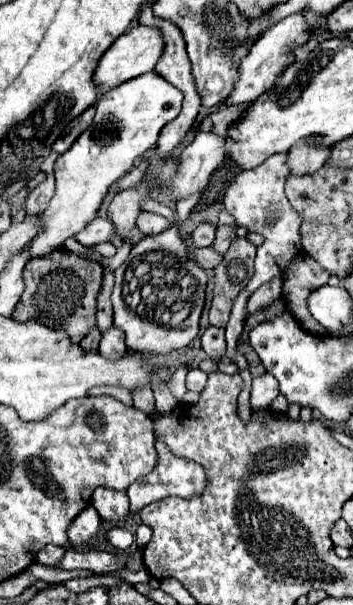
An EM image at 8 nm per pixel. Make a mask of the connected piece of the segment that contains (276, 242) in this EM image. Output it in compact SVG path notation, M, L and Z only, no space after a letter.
M287 154L269 156L263 164L251 170L241 170L235 180L229 184L223 206L233 214L237 226L245 226L249 232L259 232L265 236L265 242L257 248L255 258L255 274L247 284L247 290L255 292L261 284L271 280L273 276L281 274L287 264L301 252L301 222L303 216L295 212L285 196L285 180L289 176Z

